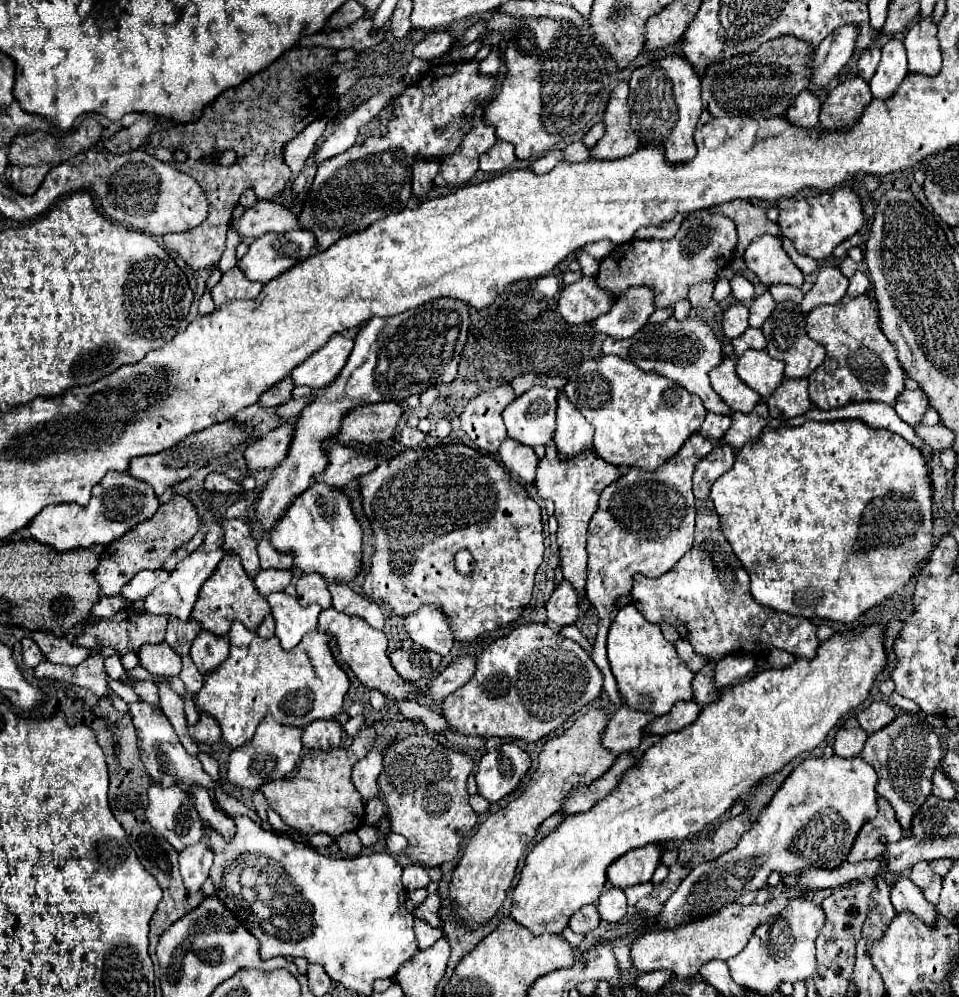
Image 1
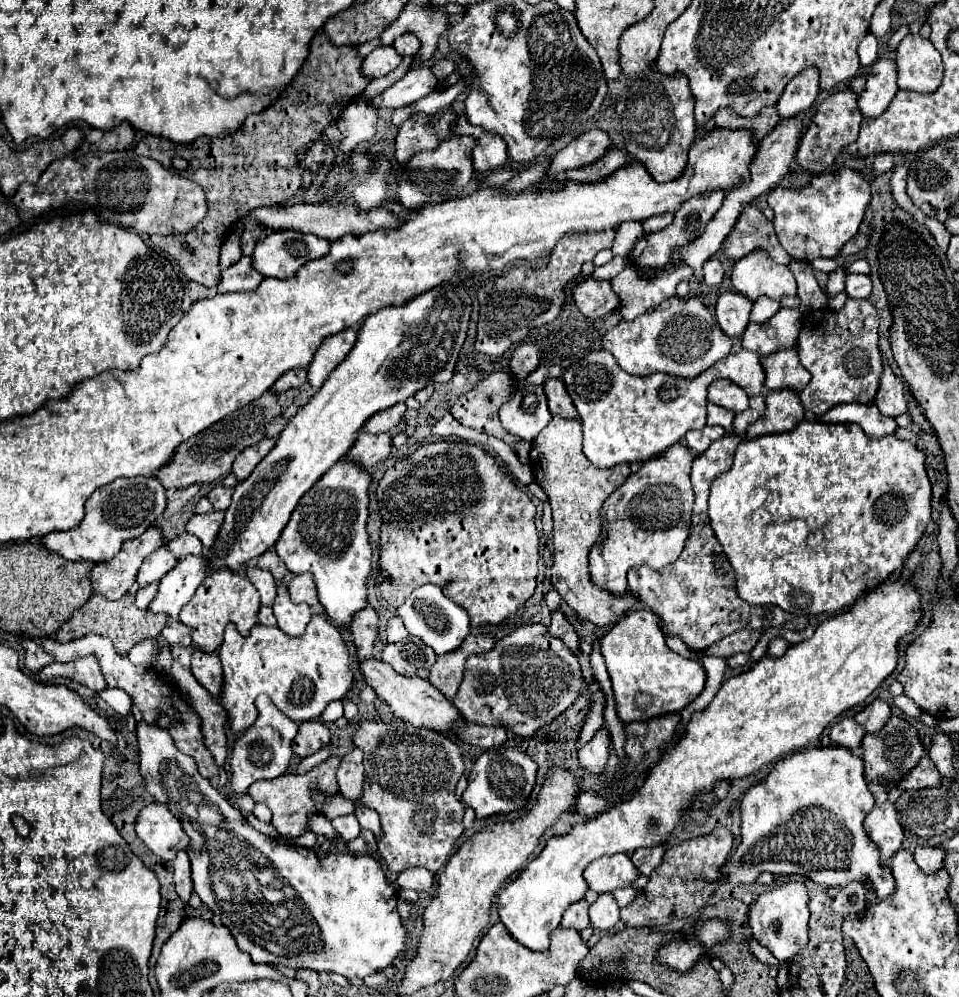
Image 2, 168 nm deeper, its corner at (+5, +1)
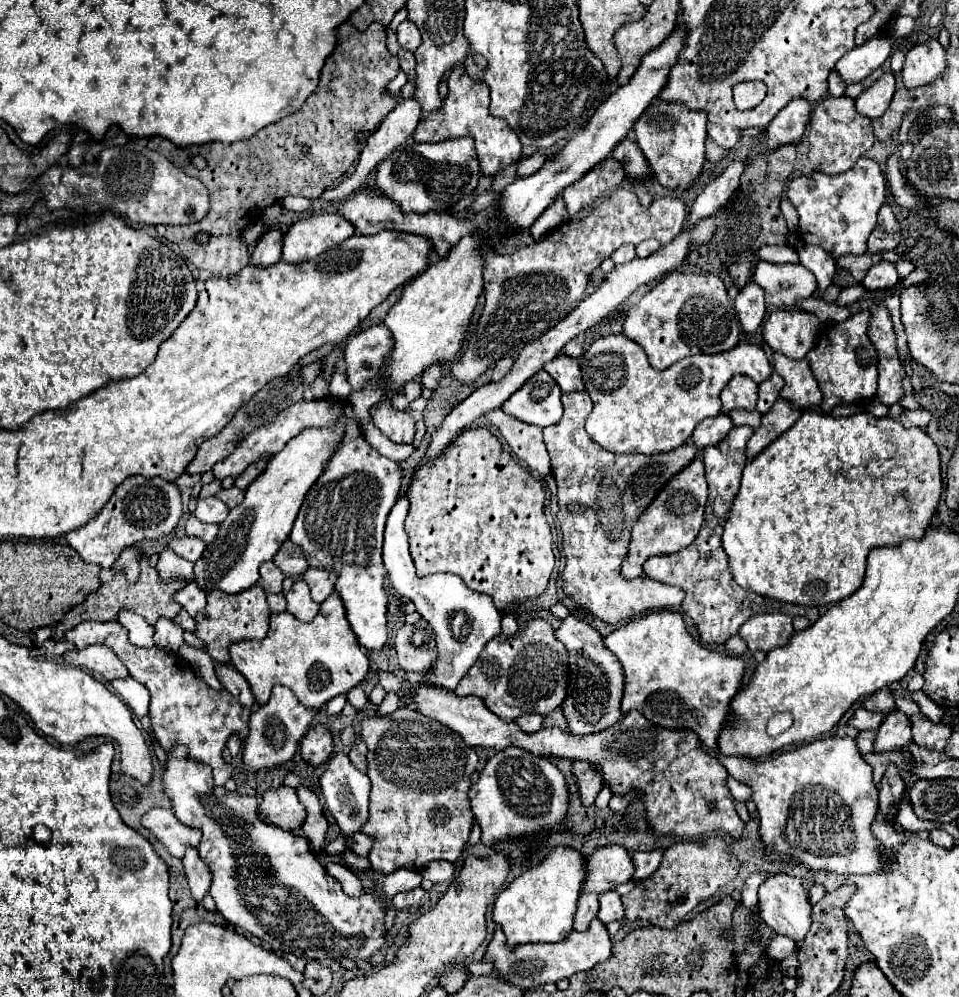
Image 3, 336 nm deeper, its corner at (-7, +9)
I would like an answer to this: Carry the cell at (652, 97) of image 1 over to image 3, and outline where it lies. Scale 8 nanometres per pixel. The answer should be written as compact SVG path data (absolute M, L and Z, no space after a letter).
M655 99L651 107L643 113L643 117L635 123L637 145L649 161L651 171L659 179L659 183L671 191L689 189L705 165L705 121L707 115L703 111L689 111L683 103L667 103Z

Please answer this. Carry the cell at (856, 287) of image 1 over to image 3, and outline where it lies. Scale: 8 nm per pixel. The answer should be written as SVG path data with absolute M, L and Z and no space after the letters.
M881 261L877 265L873 265L865 279L861 281L861 285L867 289L867 291L875 291L875 289L887 289L887 287L893 287L895 283L899 281L899 275L897 275L897 269L893 263L887 263L887 261Z

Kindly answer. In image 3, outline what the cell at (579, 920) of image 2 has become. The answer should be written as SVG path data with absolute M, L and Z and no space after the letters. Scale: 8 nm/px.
M581 893L579 901L577 901L577 913L575 913L573 929L575 931L587 931L589 923L597 917L597 911L599 911L599 895Z

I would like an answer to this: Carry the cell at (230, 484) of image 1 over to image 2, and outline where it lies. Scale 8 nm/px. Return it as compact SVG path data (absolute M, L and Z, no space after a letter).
M215 485L209 493L207 493L207 499L211 501L211 505L215 509L227 509L229 503L231 503L231 495L233 495L233 489L225 487L225 485Z

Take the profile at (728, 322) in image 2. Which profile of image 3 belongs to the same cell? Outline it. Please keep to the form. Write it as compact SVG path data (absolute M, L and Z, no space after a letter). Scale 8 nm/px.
M753 281L743 287L735 299L735 311L741 321L741 329L745 333L755 333L767 315L767 303L763 297L763 289Z

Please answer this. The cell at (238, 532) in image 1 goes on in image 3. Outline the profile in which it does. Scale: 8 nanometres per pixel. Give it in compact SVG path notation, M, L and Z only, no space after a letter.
M217 497L197 499L195 517L197 517L201 523L219 523L219 519L225 519L227 513L229 513L227 505L221 503Z

